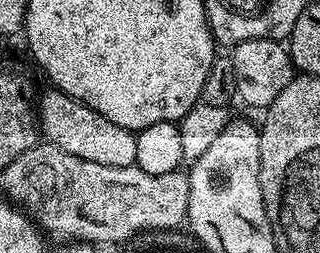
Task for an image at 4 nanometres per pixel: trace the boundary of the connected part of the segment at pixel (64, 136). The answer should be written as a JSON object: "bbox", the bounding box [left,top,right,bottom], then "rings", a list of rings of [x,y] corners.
{"bbox":[39,90,136,168],"rings":[[[48,90],[39,100],[39,132],[48,143],[75,154],[75,158],[87,158],[87,162],[99,162],[99,166],[131,168],[136,165],[136,135],[123,126],[115,126],[103,114],[91,110],[80,100],[71,98],[66,92]]]}

